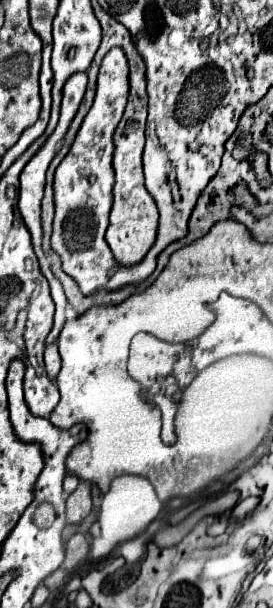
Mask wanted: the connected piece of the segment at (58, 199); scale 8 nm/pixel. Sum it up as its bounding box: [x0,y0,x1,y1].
[50,47,128,271]

